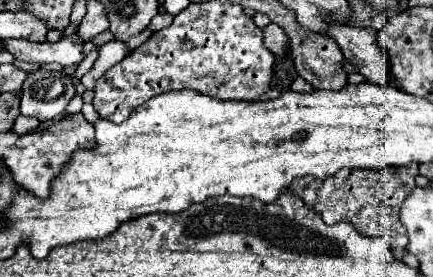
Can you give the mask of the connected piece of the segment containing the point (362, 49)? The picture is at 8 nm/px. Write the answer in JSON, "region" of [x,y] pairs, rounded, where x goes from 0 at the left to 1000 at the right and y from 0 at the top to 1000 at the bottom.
{"region":[[[760,94],[764,137],[783,159],[801,224],[811,224],[848,296],[880,310],[917,310],[903,282],[898,209],[875,166],[871,116],[861,101],[820,101],[820,94]]]}

